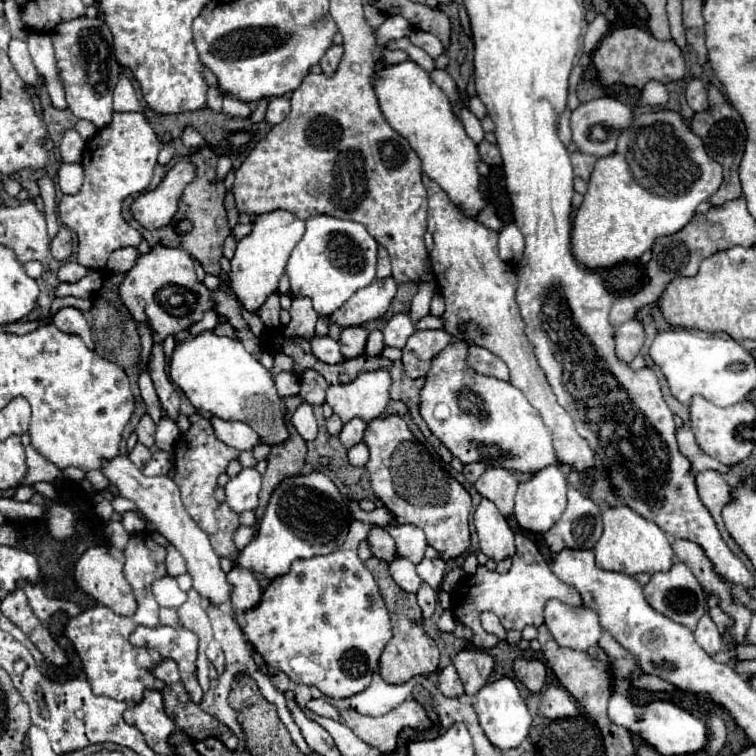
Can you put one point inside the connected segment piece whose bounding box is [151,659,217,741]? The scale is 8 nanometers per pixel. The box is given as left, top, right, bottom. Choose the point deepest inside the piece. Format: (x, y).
(190, 718)

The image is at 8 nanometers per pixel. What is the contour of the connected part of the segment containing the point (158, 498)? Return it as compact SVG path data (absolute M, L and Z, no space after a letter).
M121 455L113 459L105 459L101 465L101 473L109 479L109 483L115 483L119 489L119 495L131 499L137 505L137 509L157 527L157 531L165 535L169 543L177 547L177 551L185 557L187 573L193 577L193 589L201 597L209 599L213 605L227 603L231 599L233 585L227 581L227 575L221 571L219 557L211 549L207 535L195 525L195 521L191 521L189 513L185 511L179 497L179 487L175 485L175 481L171 477L147 477L127 457L121 457Z

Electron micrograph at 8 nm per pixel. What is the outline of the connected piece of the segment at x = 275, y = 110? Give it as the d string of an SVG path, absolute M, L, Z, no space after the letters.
M277 97L277 99L271 99L269 101L269 107L267 107L267 115L265 115L265 121L271 123L271 125L277 125L281 123L287 113L291 111L291 103L287 97Z

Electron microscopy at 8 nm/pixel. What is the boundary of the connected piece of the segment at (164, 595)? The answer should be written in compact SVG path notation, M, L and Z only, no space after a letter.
M163 577L163 579L157 579L153 583L153 593L155 593L155 599L161 607L169 607L169 609L177 609L185 603L187 599L187 593L183 593L175 581L175 577Z

